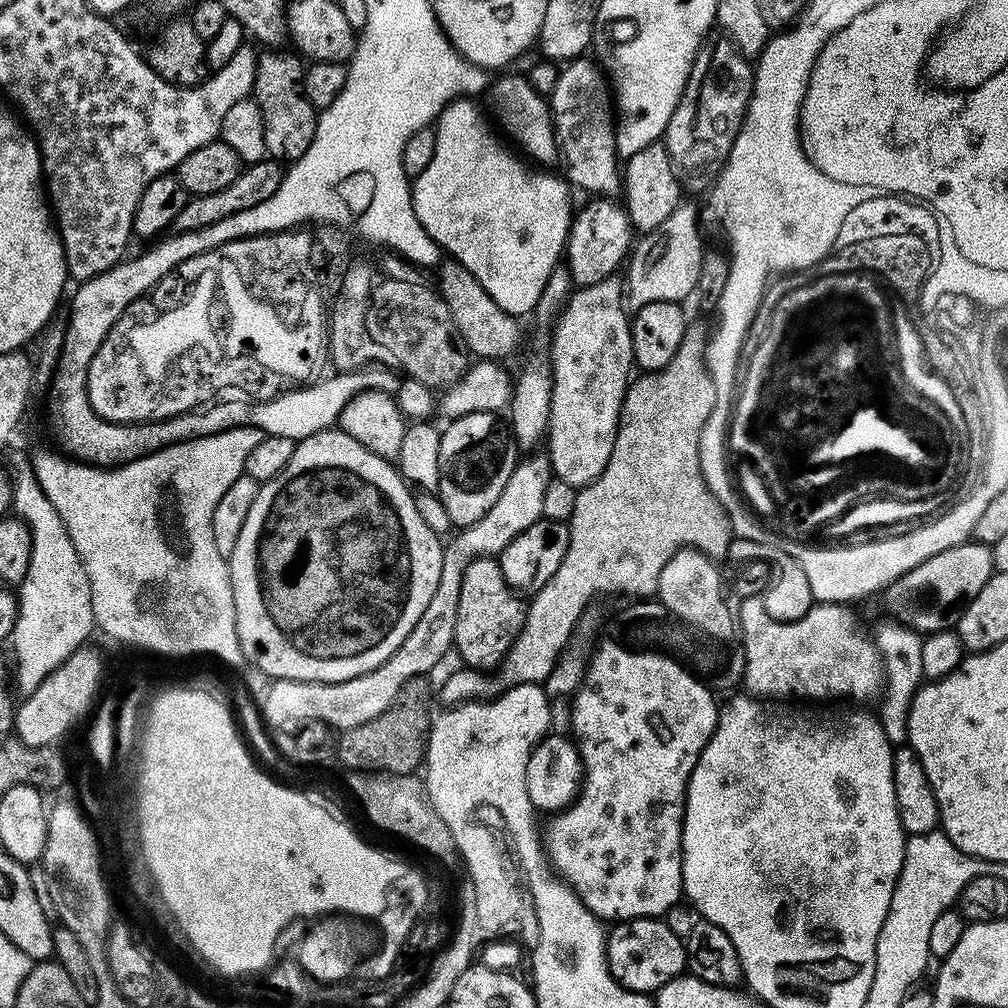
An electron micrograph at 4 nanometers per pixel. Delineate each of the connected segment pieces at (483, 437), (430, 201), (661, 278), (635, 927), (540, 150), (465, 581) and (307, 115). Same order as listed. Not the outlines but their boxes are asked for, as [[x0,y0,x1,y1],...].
[[438,412,518,529],[411,98,574,318],[626,202,705,310],[605,917,687,994],[490,75,558,166],[452,559,526,669],[252,50,318,162]]

